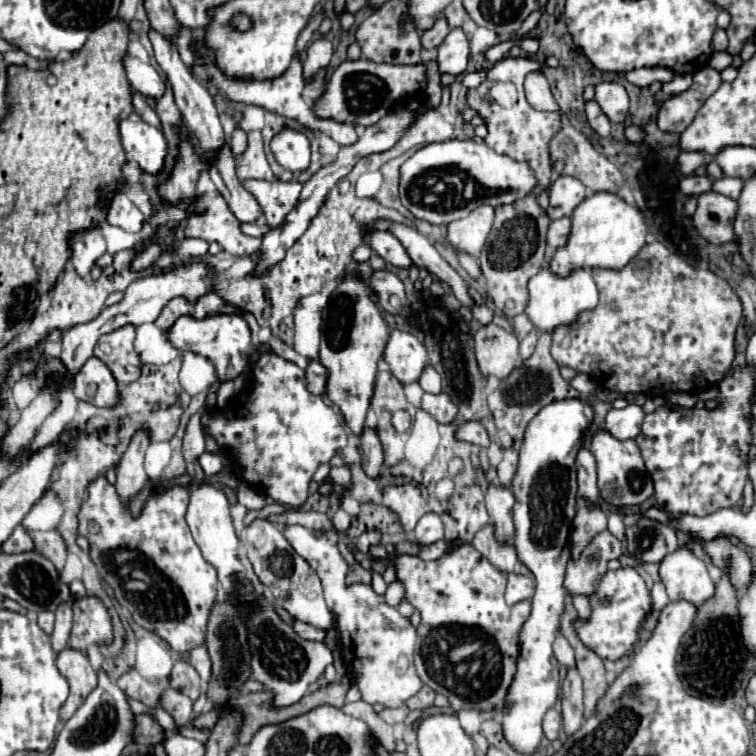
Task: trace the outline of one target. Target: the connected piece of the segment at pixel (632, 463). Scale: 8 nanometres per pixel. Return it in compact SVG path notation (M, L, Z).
M597 430L591 438L589 450L597 460L601 500L605 500L615 508L623 508L623 506L639 506L653 496L653 482L645 470L635 440L615 440L615 436L611 436L607 430Z

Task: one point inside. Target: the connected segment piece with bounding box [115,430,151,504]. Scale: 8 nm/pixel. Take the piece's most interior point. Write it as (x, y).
(131, 477)

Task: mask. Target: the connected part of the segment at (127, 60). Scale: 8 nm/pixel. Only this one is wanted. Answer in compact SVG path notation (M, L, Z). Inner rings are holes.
M125 54L123 66L125 66L125 74L127 74L127 78L135 90L139 90L143 96L151 96L151 98L163 96L165 84L159 78L157 70L149 62L143 62L139 58Z

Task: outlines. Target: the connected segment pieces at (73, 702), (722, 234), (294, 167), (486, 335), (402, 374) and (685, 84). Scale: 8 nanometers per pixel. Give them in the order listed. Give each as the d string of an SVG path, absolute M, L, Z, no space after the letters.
M71 646L63 648L63 652L57 654L57 668L69 682L69 696L61 708L61 720L67 720L97 686L97 672L93 670L87 654Z
M705 192L703 196L699 196L699 204L693 214L693 224L705 240L713 244L725 244L735 240L735 214L737 202L733 198L727 198L717 192Z
M283 128L279 134L273 136L271 152L275 160L291 172L303 172L311 162L309 138L293 128Z
M493 322L485 324L475 334L475 356L483 376L507 378L521 362L519 340L513 332Z
M395 328L383 350L383 360L389 364L399 382L409 384L419 380L423 368L427 366L427 352L415 336Z
M675 74L675 78L671 82L663 84L663 94L673 96L673 94L679 94L679 92L685 92L693 82L691 78L693 78L691 74Z

